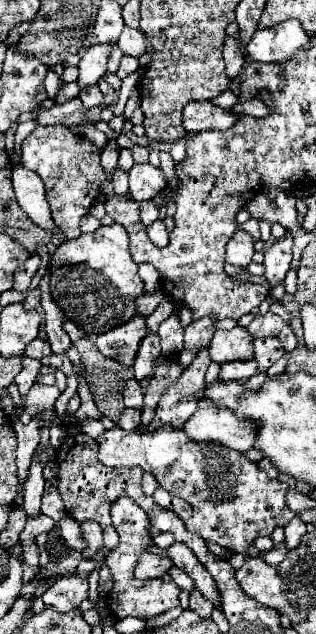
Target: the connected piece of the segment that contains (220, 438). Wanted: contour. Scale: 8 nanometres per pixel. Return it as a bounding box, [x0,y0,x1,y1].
[183,406,255,452]

